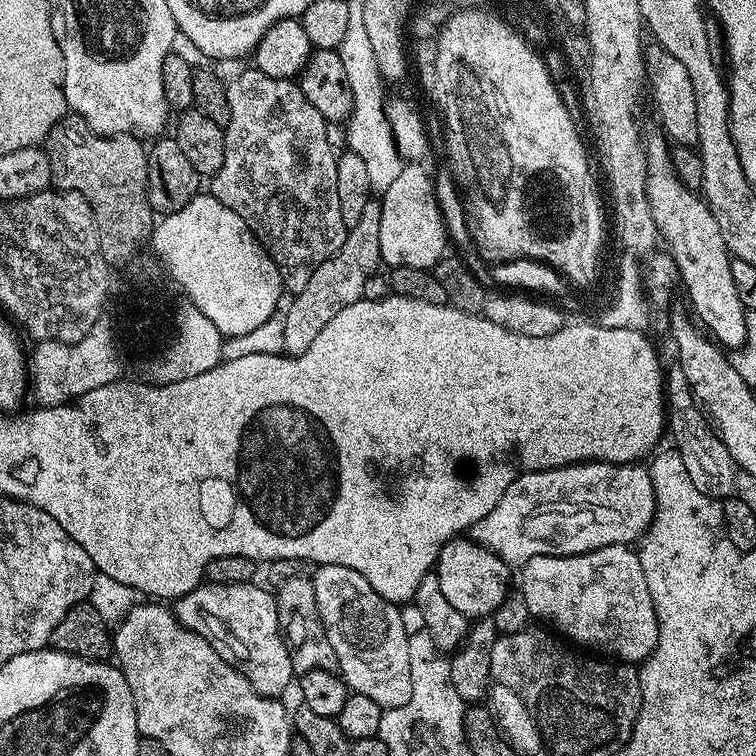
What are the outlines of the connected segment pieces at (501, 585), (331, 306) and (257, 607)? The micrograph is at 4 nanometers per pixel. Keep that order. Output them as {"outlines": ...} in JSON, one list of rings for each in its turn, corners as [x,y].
{"outlines":[[[[468,538],[448,540],[438,554],[434,569],[442,595],[454,610],[462,610],[462,614],[469,618],[491,617],[492,612],[502,606],[510,591],[508,579],[512,572],[513,569],[502,558]]],[[[370,198],[366,202],[366,207],[362,210],[362,218],[358,218],[358,223],[348,229],[348,236],[342,242],[342,246],[314,274],[310,274],[310,282],[306,282],[306,287],[301,292],[295,293],[291,297],[292,305],[288,312],[283,313],[286,331],[282,334],[284,352],[290,356],[306,354],[310,342],[318,338],[318,333],[326,326],[326,322],[331,322],[346,306],[358,302],[362,298],[362,286],[366,286],[366,278],[377,275],[382,261],[379,250],[379,218],[380,203],[376,198]]],[[[201,582],[190,594],[175,601],[176,621],[186,630],[206,638],[210,646],[234,666],[258,694],[283,697],[288,683],[294,680],[292,663],[284,637],[280,635],[276,598],[271,591],[259,588],[256,582],[247,584],[209,584]]]]}

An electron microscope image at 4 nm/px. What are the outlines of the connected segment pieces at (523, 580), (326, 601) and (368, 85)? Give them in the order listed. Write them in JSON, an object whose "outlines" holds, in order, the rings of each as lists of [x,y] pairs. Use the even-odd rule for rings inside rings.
{"outlines":[[[[629,545],[602,546],[595,548],[593,552],[583,552],[577,556],[535,556],[525,562],[521,572],[524,573],[520,576],[518,591],[526,598],[529,617],[536,619],[537,616],[538,619],[545,620],[540,621],[545,625],[553,624],[548,626],[555,629],[561,637],[569,636],[564,638],[573,645],[585,644],[586,647],[593,648],[588,649],[593,653],[633,666],[647,660],[654,650],[658,642],[658,618],[654,614],[650,589],[646,586],[646,574],[642,574],[642,562]]],[[[321,564],[310,579],[326,638],[330,638],[330,646],[334,646],[338,671],[349,689],[366,694],[366,698],[378,702],[382,709],[406,706],[412,693],[408,649],[410,632],[404,629],[401,609],[382,598],[382,594],[378,594],[362,574],[358,574],[358,570],[346,566]]],[[[360,72],[360,76],[352,76],[350,86],[354,103],[352,116],[346,122],[347,147],[354,154],[358,154],[358,158],[362,158],[362,162],[366,162],[366,170],[370,174],[373,189],[383,190],[390,186],[405,166],[400,151],[396,149],[396,139],[392,136],[388,116],[384,113],[386,95],[384,96],[380,80],[372,82],[372,72]]]]}

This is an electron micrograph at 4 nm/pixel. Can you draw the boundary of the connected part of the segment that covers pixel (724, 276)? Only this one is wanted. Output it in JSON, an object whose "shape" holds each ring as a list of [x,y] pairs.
{"shape":[[[660,136],[647,137],[646,140],[648,201],[659,239],[668,243],[668,252],[673,260],[671,263],[674,268],[676,263],[678,280],[684,283],[684,288],[688,291],[688,300],[692,303],[691,311],[695,319],[725,349],[739,349],[746,338],[747,317],[742,302],[738,302],[738,290],[734,290],[734,278],[730,275],[733,257],[728,255],[722,242],[722,234],[718,230],[718,222],[714,222],[707,204],[695,191],[680,184],[672,168],[669,145],[665,137]]]}

